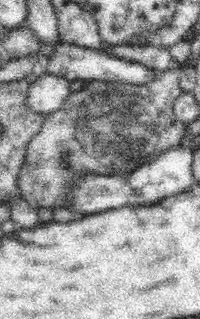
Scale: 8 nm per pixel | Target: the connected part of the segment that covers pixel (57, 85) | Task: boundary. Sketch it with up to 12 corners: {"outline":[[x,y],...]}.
{"outline":[[51,75],[27,83],[25,107],[42,115],[57,110],[70,83]]}

